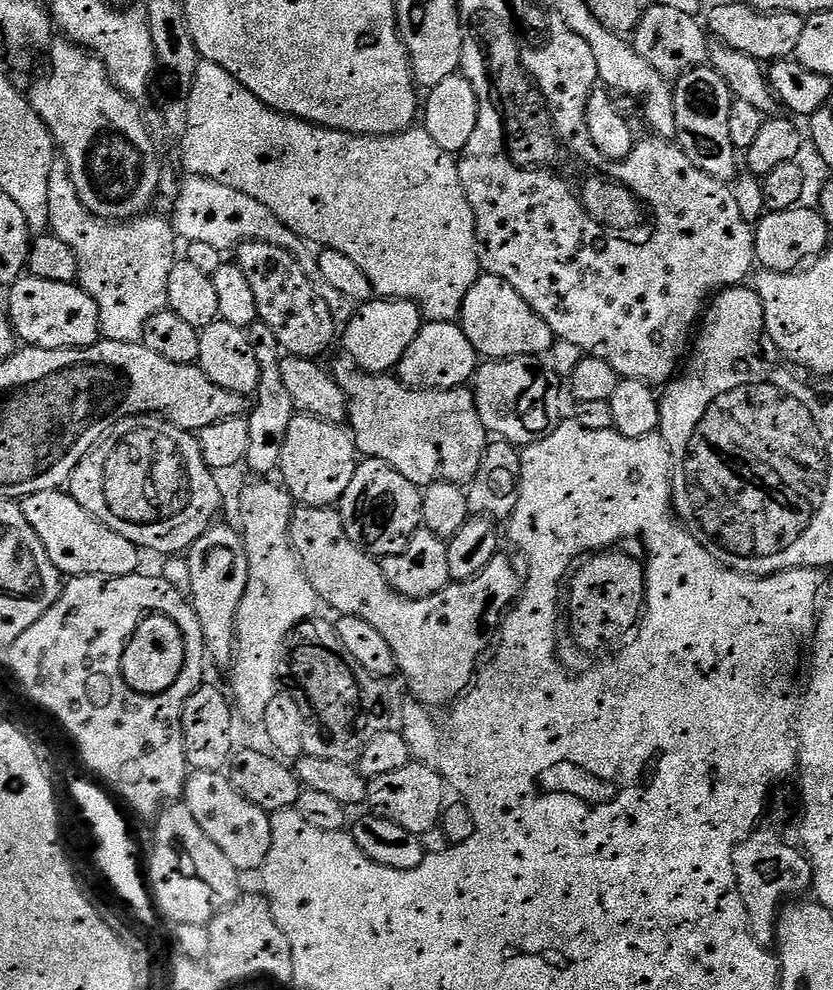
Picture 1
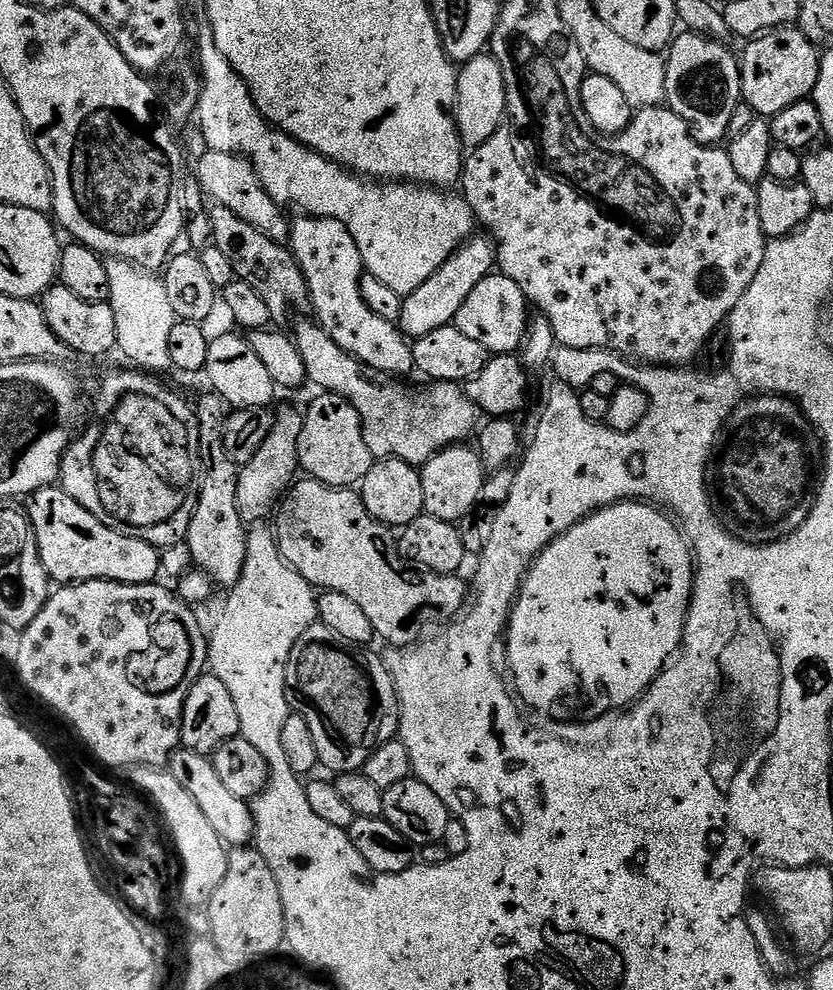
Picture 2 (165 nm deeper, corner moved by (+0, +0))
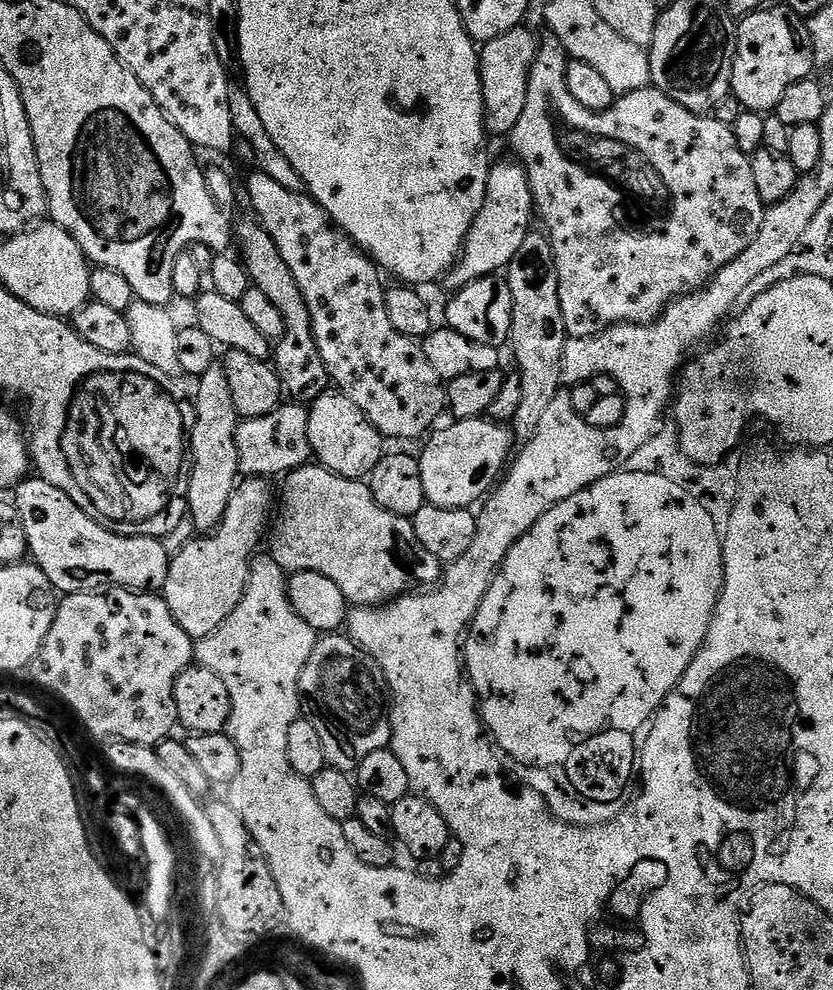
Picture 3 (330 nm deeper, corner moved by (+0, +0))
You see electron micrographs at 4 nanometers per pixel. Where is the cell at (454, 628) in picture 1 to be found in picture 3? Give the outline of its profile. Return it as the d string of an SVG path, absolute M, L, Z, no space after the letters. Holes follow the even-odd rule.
M305 466L295 468L293 472L287 473L283 477L282 483L284 483L284 493L281 496L279 493L278 511L275 513L274 523L270 528L270 540L272 536L270 555L272 559L278 562L278 566L284 569L285 573L317 572L318 574L326 574L326 578L330 578L330 582L336 583L338 590L342 590L342 594L347 598L349 605L352 606L379 606L397 599L402 592L402 589L400 589L400 575L404 572L404 560L408 560L408 572L412 576L439 577L441 575L442 561L434 558L434 554L430 554L430 550L426 550L426 546L422 546L422 542L418 542L411 519L407 516L390 514L390 510L382 510L382 506L378 506L378 502L374 502L372 489L364 480L342 478L338 474L319 466Z

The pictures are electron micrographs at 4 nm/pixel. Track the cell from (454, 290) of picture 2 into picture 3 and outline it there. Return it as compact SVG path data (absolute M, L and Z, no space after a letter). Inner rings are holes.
M512 158L497 164L495 161L488 169L482 210L478 210L478 218L474 218L474 226L470 226L470 234L460 249L460 258L453 264L446 283L452 290L459 290L475 280L503 273L533 228L534 205L526 170Z

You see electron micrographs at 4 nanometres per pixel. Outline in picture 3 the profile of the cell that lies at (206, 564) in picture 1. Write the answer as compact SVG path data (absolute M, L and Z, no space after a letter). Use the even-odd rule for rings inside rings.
M217 362L206 370L195 381L196 396L194 392L194 407L196 419L190 424L190 467L192 473L188 479L188 516L191 519L193 529L197 533L207 534L213 528L217 528L226 514L226 506L230 502L230 494L235 490L238 477L241 475L238 462L238 446L236 445L236 426L238 417L234 398L230 398L230 382L226 378L226 370L223 363Z

